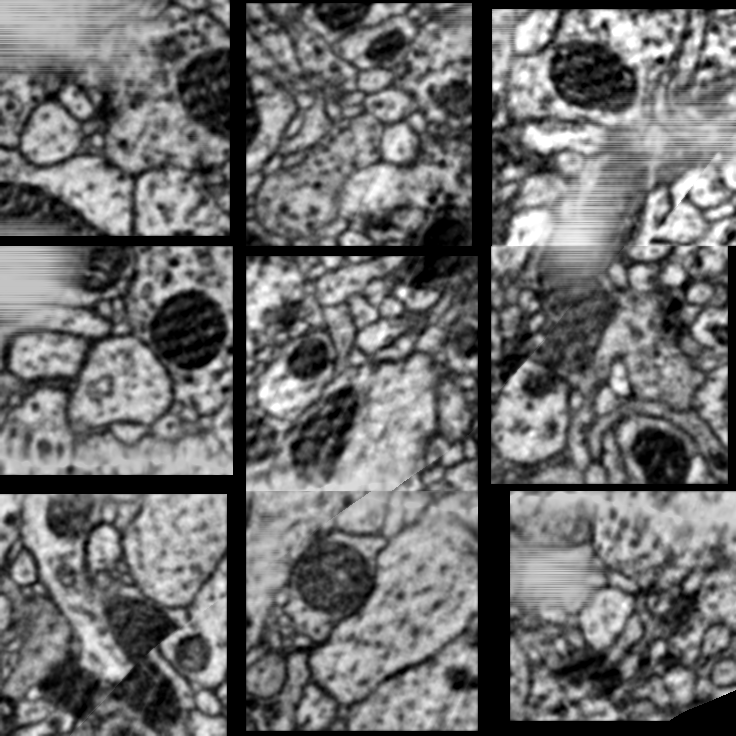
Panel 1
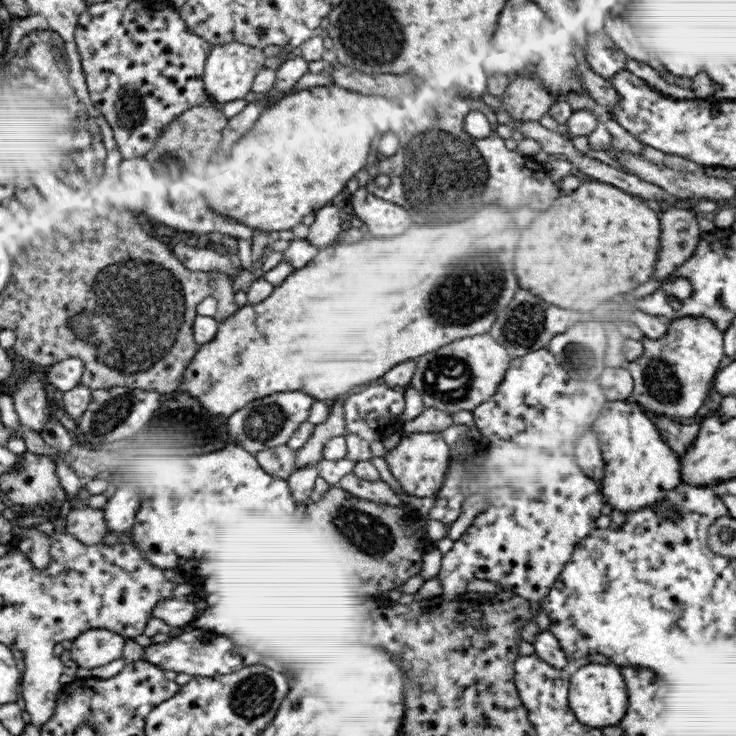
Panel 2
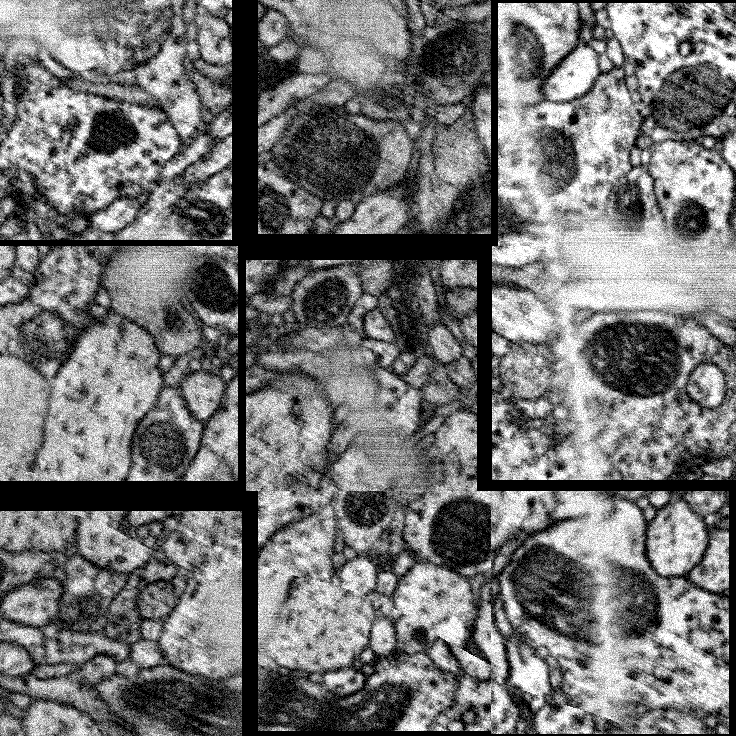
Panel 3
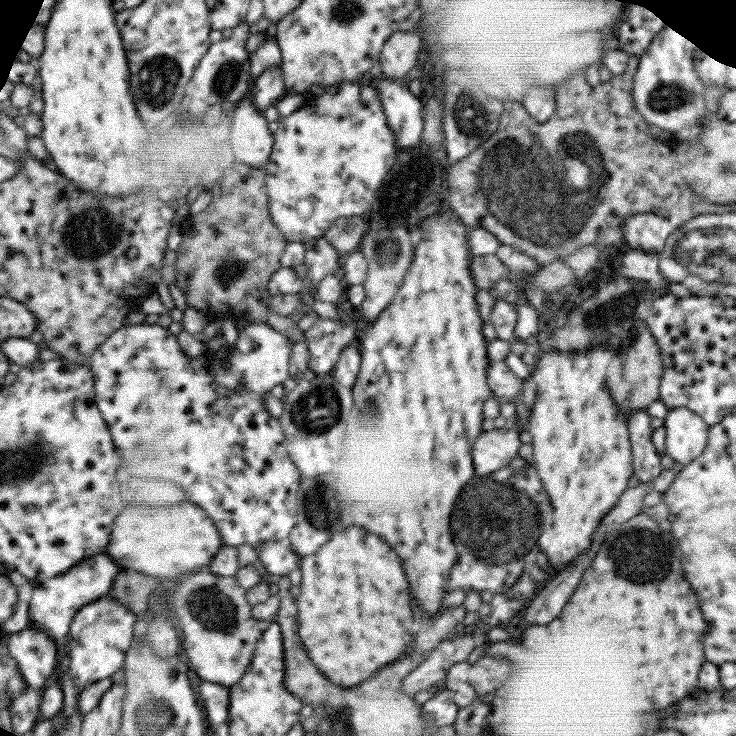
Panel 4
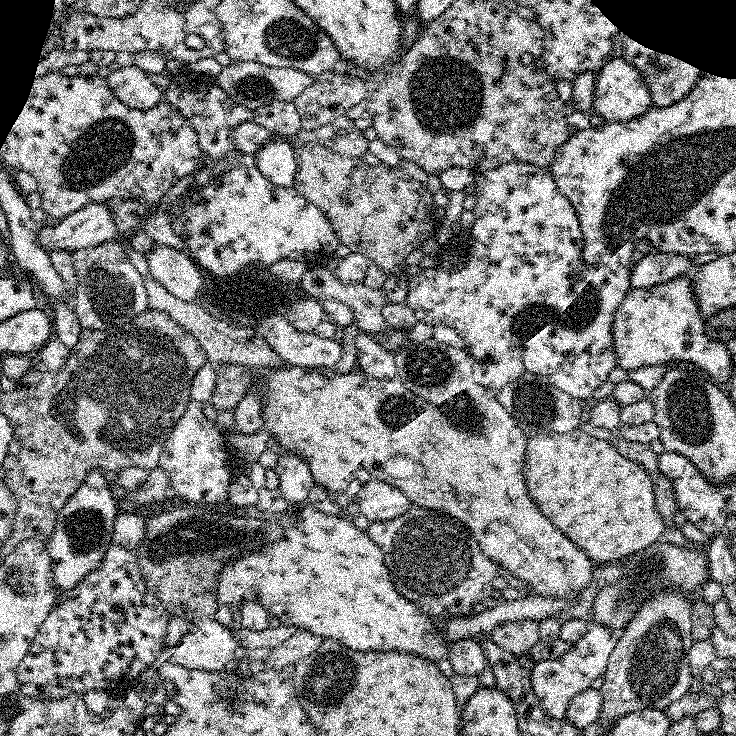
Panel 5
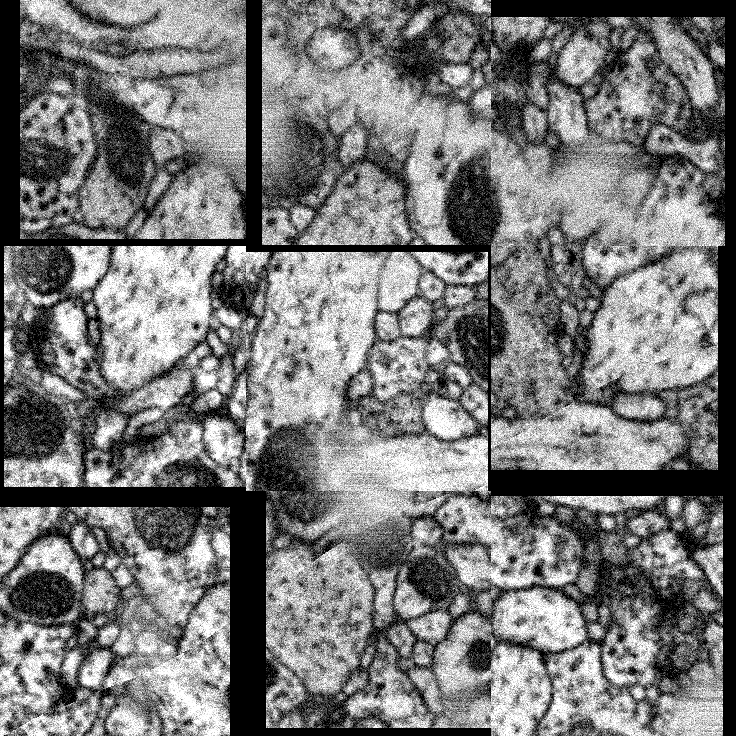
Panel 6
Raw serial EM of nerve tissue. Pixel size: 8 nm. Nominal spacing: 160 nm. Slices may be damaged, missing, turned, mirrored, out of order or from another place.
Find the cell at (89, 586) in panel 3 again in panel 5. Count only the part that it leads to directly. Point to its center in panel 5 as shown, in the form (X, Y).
(465, 655)

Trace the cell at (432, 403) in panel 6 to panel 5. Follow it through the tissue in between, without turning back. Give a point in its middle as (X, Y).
(522, 299)

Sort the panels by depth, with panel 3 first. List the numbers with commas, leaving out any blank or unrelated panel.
3, 1, 5, 4, 2, 6

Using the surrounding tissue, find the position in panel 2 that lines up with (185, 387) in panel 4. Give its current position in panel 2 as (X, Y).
(495, 511)

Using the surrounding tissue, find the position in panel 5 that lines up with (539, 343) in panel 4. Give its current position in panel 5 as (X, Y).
(242, 503)

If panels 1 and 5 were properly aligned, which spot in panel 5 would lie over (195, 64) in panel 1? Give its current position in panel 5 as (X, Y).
(464, 65)

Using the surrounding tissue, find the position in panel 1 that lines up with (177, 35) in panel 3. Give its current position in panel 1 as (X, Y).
(722, 359)

